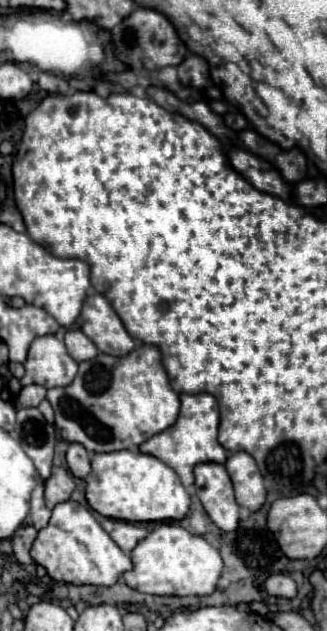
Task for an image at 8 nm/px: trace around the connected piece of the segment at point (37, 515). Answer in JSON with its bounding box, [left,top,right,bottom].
[30,481,50,531]

